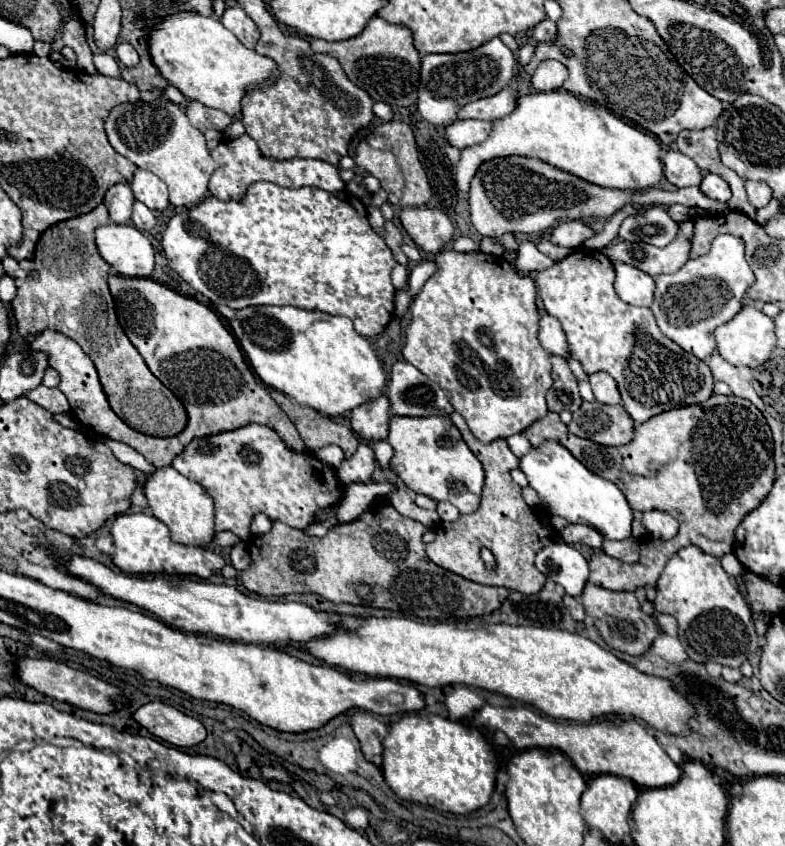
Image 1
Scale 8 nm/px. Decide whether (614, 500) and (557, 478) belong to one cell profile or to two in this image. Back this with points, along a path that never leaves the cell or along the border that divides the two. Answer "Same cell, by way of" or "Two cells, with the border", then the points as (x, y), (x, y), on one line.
Same cell, by way of (585, 488)

